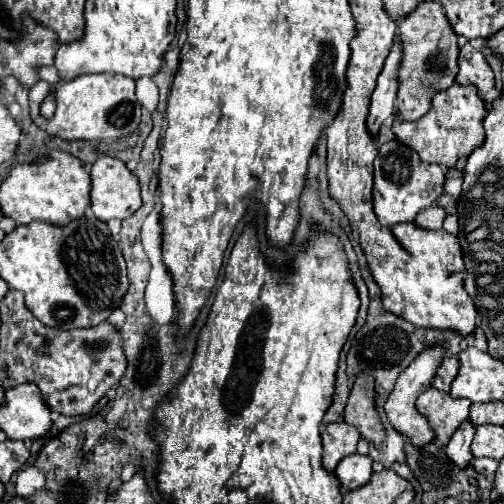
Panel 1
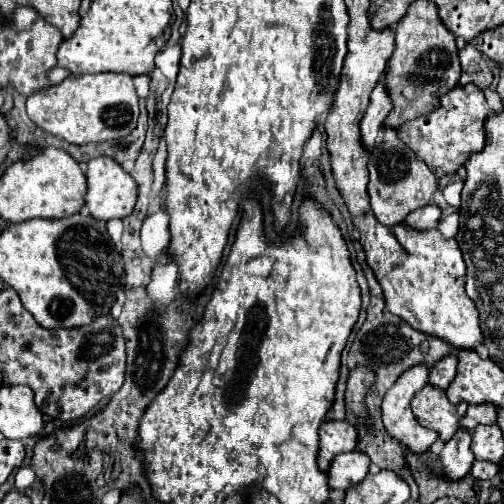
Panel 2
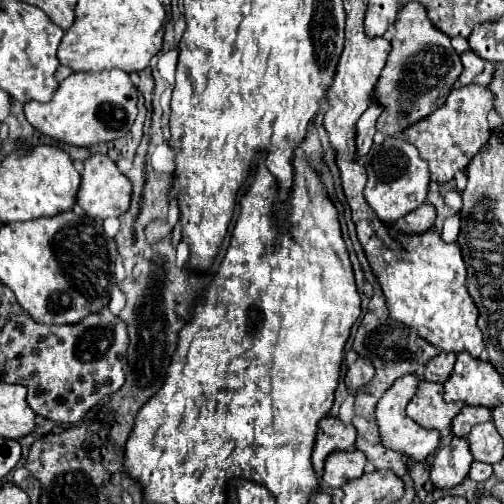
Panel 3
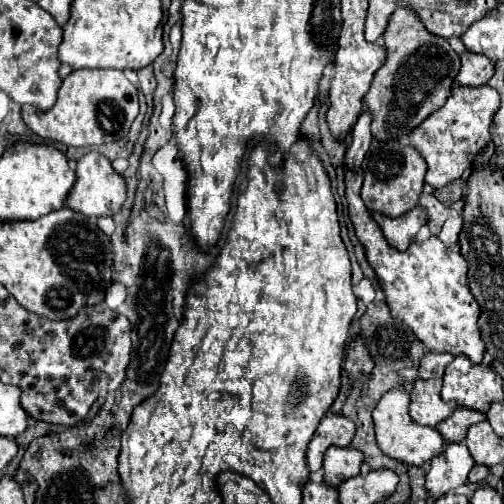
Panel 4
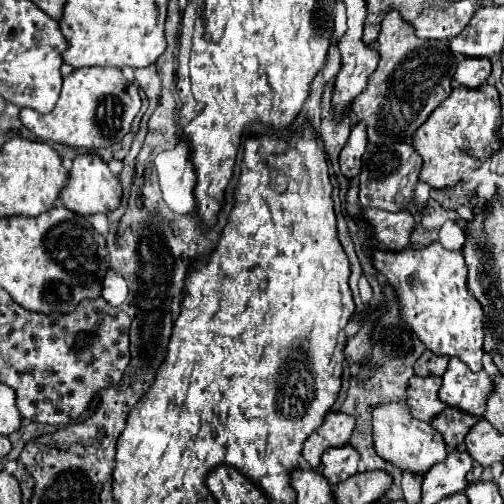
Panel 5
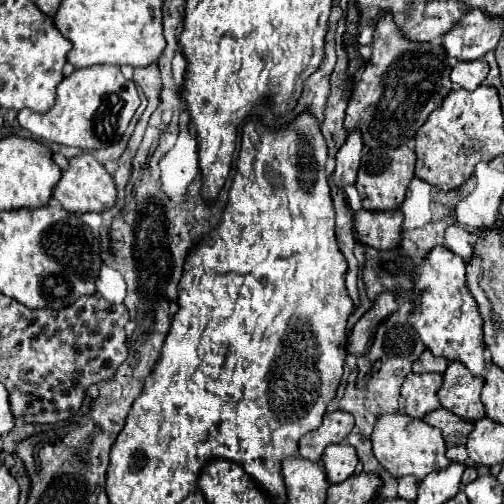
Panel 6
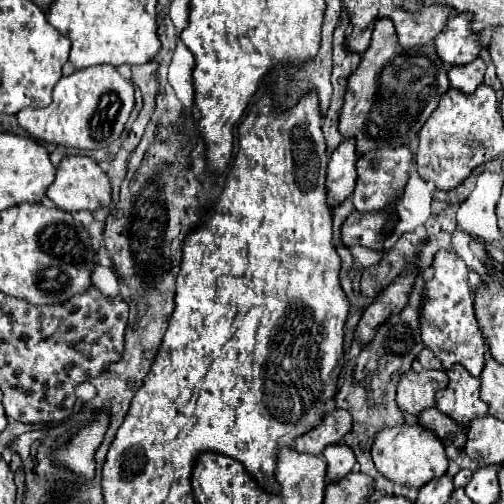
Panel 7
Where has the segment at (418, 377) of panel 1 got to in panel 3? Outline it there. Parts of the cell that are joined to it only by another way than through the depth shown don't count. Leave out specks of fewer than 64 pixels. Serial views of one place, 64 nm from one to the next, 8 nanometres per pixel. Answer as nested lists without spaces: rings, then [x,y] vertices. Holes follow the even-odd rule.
[[[404,376],[400,380],[396,380],[392,384],[392,388],[388,388],[388,392],[380,398],[378,406],[376,406],[376,424],[380,430],[380,440],[382,446],[400,452],[416,462],[424,462],[440,444],[440,432],[436,430],[426,430],[422,426],[418,426],[412,418],[408,418],[406,414],[406,406],[412,400],[414,392],[416,392],[416,384],[418,384],[418,376]]]

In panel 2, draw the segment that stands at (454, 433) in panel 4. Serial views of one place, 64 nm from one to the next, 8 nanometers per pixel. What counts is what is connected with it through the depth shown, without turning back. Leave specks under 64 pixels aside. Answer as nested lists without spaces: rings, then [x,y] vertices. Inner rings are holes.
[[[492,404],[468,406],[464,418],[460,418],[460,428],[472,432],[478,424],[496,424],[496,406]]]

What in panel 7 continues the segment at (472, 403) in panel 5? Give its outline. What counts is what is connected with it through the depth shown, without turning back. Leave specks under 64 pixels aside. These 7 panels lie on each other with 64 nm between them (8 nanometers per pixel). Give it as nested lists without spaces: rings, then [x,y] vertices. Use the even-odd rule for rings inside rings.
[[[458,364],[448,370],[448,376],[450,384],[436,392],[436,408],[460,426],[486,416],[488,404],[480,400],[480,378],[468,376],[468,372]]]

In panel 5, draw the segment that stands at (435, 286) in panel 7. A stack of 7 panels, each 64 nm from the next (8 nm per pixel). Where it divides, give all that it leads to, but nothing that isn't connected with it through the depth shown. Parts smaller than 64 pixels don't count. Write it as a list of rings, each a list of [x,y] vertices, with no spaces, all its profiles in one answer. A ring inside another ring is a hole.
[[[434,242],[422,250],[406,248],[396,254],[376,250],[374,268],[396,288],[402,304],[402,318],[430,352],[438,356],[456,356],[472,372],[482,370],[484,316],[480,302],[468,294],[466,264],[460,252],[446,250],[440,242]]]

